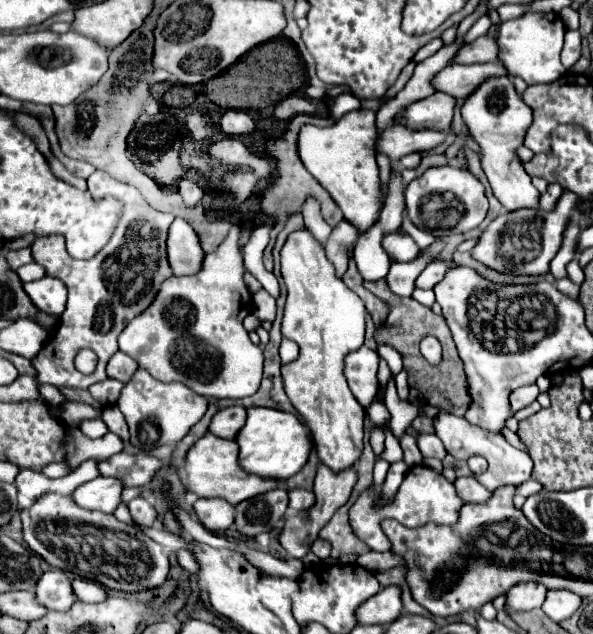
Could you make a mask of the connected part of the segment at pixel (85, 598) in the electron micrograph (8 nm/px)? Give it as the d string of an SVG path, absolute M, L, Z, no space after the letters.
M74 580L72 590L76 600L80 602L102 602L106 598L106 590L100 584L94 584L88 580Z

